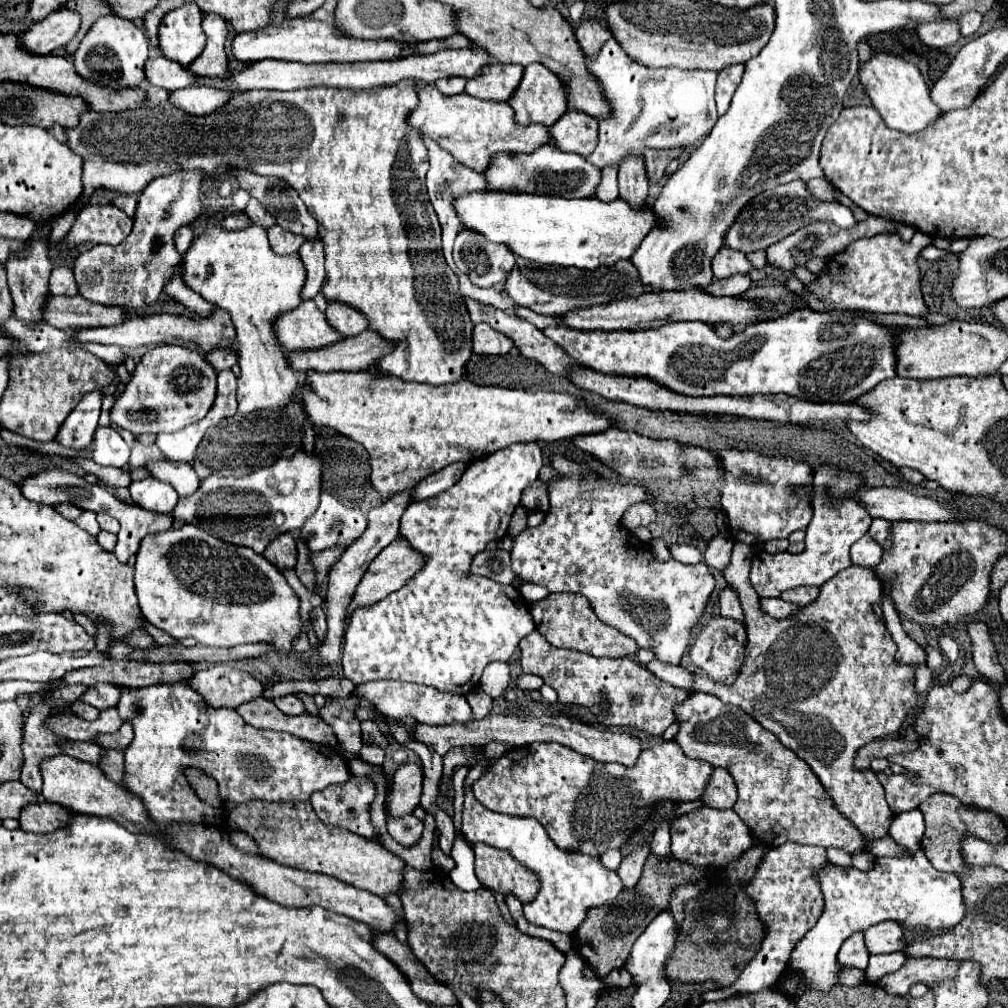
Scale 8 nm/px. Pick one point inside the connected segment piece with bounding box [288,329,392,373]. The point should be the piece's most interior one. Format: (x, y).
(359, 353)

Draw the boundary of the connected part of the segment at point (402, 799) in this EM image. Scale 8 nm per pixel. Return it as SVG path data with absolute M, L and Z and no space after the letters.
M404 763L394 773L394 785L390 793L390 813L400 817L406 813L412 813L414 807L420 803L422 795L422 779L424 779L424 767L422 763Z

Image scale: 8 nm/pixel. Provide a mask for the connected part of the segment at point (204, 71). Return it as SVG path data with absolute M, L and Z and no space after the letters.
M206 13L202 19L202 29L206 33L206 47L198 59L194 59L188 69L198 75L214 75L214 77L228 77L228 55L226 55L226 41L228 41L228 23L218 17L216 13Z

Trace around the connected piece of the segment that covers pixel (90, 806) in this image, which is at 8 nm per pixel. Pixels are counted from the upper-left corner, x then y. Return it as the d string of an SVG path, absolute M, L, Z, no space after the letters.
M56 755L56 757L42 761L40 773L44 779L42 795L50 803L58 803L58 805L62 805L70 811L76 811L76 813L110 817L130 831L136 831L136 825L148 825L154 829L154 823L148 817L142 801L136 795L122 789L118 783L106 779L106 775L92 763L78 761L78 759L68 757L68 755Z

